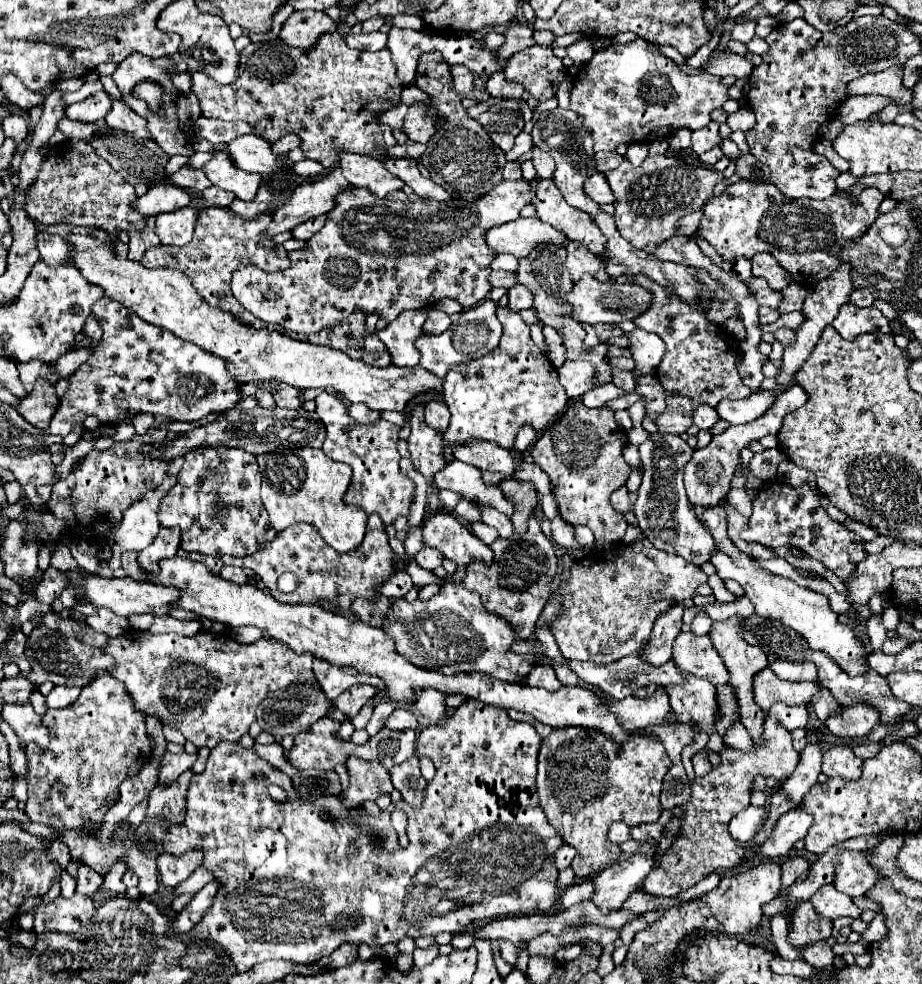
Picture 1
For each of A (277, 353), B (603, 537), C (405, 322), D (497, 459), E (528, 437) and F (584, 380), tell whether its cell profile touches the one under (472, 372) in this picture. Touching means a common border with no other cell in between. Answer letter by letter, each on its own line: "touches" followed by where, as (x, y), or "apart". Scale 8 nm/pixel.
A: touches (442, 388)
B: touches (554, 418)
C: apart
D: touches (478, 442)
E: touches (521, 428)
F: touches (562, 385)

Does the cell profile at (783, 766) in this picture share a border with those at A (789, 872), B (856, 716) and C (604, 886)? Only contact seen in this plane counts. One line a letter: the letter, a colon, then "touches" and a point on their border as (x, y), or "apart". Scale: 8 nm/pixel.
A: apart
B: apart
C: touches (651, 870)

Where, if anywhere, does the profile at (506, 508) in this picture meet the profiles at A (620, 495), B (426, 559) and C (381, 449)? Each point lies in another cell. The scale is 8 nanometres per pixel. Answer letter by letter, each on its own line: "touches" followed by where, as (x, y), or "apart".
A: apart
B: apart
C: apart

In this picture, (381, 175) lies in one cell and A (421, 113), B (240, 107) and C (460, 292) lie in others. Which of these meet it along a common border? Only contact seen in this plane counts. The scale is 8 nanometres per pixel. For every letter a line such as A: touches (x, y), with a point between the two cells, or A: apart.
A: apart
B: touches (355, 153)
C: touches (375, 193)

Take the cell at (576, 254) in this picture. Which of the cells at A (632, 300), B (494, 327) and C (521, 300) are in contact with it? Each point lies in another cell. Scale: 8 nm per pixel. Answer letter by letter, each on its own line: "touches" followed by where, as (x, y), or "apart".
A: touches (594, 276)
B: apart
C: apart

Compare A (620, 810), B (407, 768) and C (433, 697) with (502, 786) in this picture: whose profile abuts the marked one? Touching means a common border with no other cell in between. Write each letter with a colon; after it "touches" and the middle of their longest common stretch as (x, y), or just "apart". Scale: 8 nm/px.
A: touches (538, 796)
B: touches (421, 802)
C: touches (441, 721)

